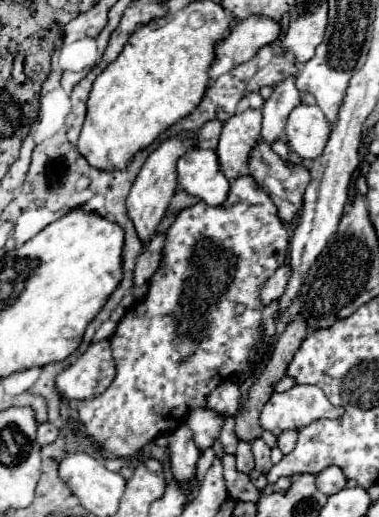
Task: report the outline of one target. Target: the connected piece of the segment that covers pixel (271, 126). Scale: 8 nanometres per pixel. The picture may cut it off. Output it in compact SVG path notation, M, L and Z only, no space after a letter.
M287 76L283 82L279 82L275 86L273 94L269 96L269 100L265 102L265 106L261 108L263 110L261 138L267 144L271 144L273 140L283 136L291 110L301 104L301 94L295 86L295 80L297 80L297 76Z

